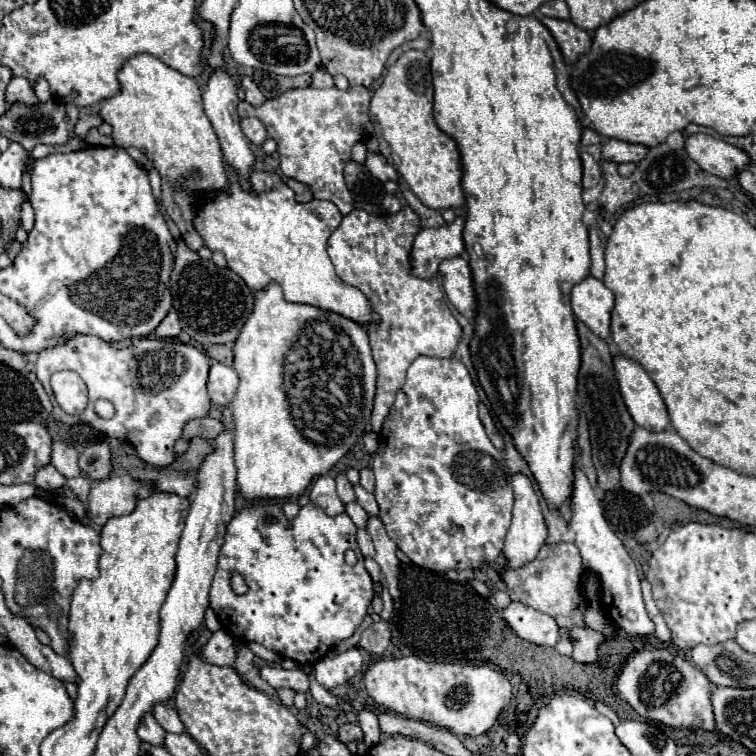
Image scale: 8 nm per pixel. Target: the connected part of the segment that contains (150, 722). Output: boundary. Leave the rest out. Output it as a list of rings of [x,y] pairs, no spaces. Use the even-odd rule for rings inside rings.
[[[145,714],[141,720],[141,726],[137,730],[139,738],[151,746],[165,746],[165,730],[157,724],[157,720],[151,714]]]

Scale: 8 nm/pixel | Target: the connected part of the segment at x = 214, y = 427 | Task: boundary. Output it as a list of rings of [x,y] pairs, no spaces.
[[[197,418],[197,420],[191,420],[187,426],[185,426],[185,432],[183,432],[183,438],[189,440],[193,436],[199,436],[199,438],[205,438],[205,440],[215,440],[221,432],[225,430],[223,422],[221,420],[213,420],[213,418]]]

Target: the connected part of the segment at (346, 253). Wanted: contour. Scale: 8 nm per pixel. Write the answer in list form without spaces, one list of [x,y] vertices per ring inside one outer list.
[[[409,206],[401,208],[397,214],[383,216],[353,210],[341,220],[327,242],[327,252],[337,276],[359,288],[371,302],[373,312],[379,314],[379,320],[367,326],[377,366],[377,394],[371,412],[371,428],[375,434],[381,432],[381,424],[395,400],[395,394],[405,384],[405,372],[411,362],[417,356],[451,358],[461,338],[461,326],[447,306],[437,278],[421,280],[407,272],[409,250],[419,230],[419,216]]]

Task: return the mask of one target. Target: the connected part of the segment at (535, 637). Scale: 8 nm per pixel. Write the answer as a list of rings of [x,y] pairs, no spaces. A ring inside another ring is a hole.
[[[511,602],[503,610],[503,618],[515,630],[515,634],[527,642],[539,646],[555,646],[561,640],[557,622],[535,608],[529,608],[521,602]]]

